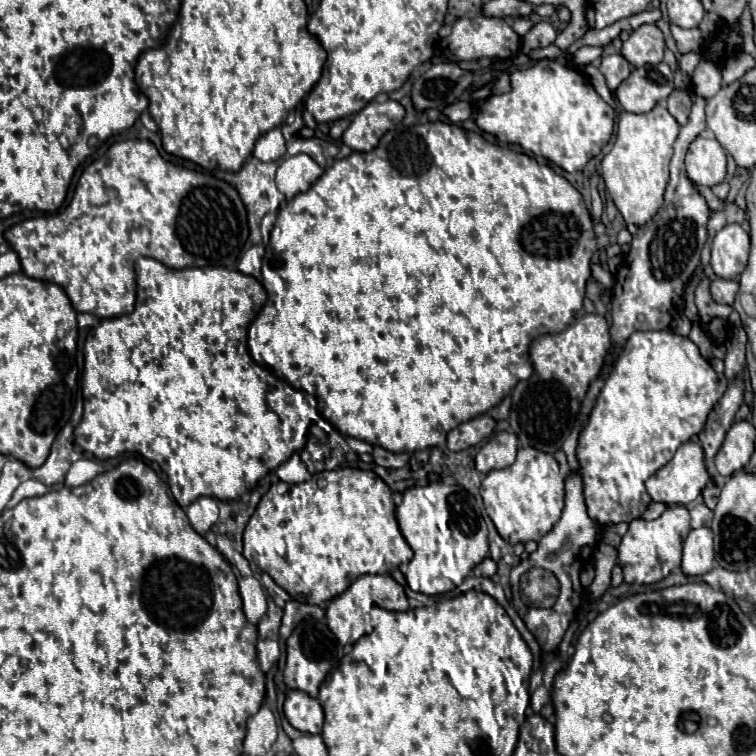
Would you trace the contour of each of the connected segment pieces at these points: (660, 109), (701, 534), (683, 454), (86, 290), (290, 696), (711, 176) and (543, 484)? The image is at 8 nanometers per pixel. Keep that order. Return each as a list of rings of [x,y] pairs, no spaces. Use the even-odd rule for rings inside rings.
[[[588,64],[584,68],[584,74],[586,74],[588,82],[594,86],[594,90],[602,96],[602,100],[606,100],[606,104],[610,104],[614,108],[616,120],[618,120],[614,146],[600,162],[600,176],[604,178],[606,190],[608,190],[610,198],[614,200],[616,208],[620,210],[620,214],[624,216],[624,220],[628,224],[642,226],[662,206],[662,194],[664,194],[664,188],[668,182],[668,162],[672,158],[672,146],[674,146],[674,140],[678,138],[680,126],[670,116],[664,102],[656,104],[646,114],[620,112],[610,88],[606,88],[606,80],[604,80],[602,72],[598,72],[596,66]]]
[[[710,528],[690,530],[684,540],[682,572],[686,576],[700,576],[714,568],[714,548]]]
[[[682,444],[674,458],[646,480],[646,490],[654,502],[690,504],[710,480],[700,444]]]
[[[124,140],[124,142],[112,144],[102,158],[94,160],[82,172],[82,176],[78,180],[78,188],[74,192],[74,198],[72,198],[72,202],[64,210],[37,218],[30,218],[30,220],[24,220],[24,222],[12,226],[10,230],[6,230],[6,240],[18,252],[20,264],[22,264],[22,272],[26,276],[38,278],[38,280],[50,280],[50,282],[62,286],[64,292],[68,294],[72,306],[78,312],[90,312],[90,314],[94,314],[98,318],[114,318],[114,316],[130,314],[134,310],[134,302],[136,302],[134,258],[138,258],[138,256],[150,256],[150,258],[154,258],[158,262],[164,262],[170,268],[188,268],[188,266],[224,266],[224,268],[236,268],[236,262],[240,260],[240,256],[244,252],[244,244],[248,240],[248,234],[250,234],[250,230],[248,230],[248,224],[246,224],[246,206],[242,204],[242,198],[238,196],[238,192],[236,192],[234,186],[226,184],[224,180],[218,180],[212,174],[204,174],[204,172],[198,172],[198,170],[188,170],[184,166],[166,162],[150,140]]]
[[[290,690],[286,694],[284,716],[300,732],[320,734],[324,726],[324,712],[322,712],[320,702],[300,690]]]
[[[698,136],[686,154],[686,174],[698,186],[722,184],[726,180],[726,150],[720,142]]]
[[[520,448],[516,462],[484,476],[480,494],[498,534],[512,546],[518,542],[540,540],[560,520],[564,510],[564,480],[554,456],[536,448]]]

